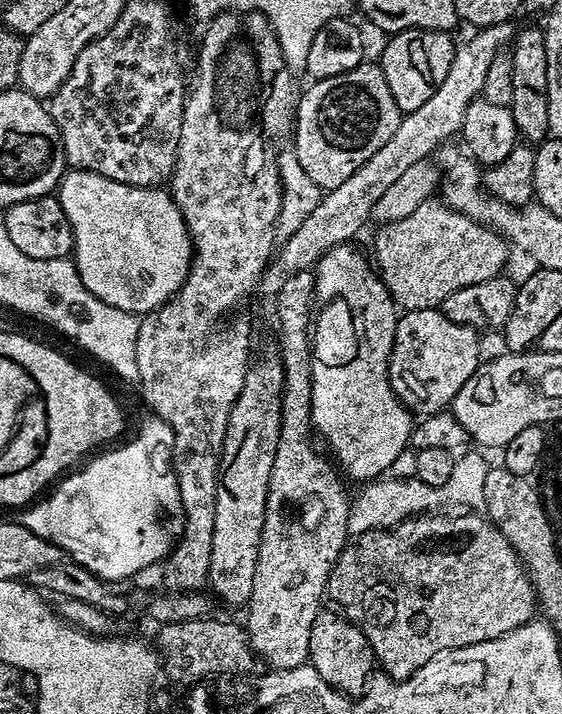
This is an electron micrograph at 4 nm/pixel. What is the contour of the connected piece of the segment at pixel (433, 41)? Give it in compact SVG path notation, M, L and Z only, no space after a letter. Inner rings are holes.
M411 28L405 32L397 32L384 48L384 57L378 60L386 74L386 86L390 86L390 94L394 94L394 102L401 113L407 114L418 110L442 86L442 81L450 71L450 62L454 62L457 45L452 44L453 37L447 32Z

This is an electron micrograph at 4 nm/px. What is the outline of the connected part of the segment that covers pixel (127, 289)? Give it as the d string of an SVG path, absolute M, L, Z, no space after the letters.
M72 168L60 179L58 199L72 227L76 269L86 290L90 290L94 298L110 306L118 306L118 310L147 314L161 308L180 291L192 265L192 236L180 207L163 187L139 188L114 182L84 168Z

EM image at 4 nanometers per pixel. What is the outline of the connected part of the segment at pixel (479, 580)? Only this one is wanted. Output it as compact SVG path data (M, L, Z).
M468 510L465 516L436 516L440 514L421 514L395 524L392 528L376 528L373 532L361 532L355 538L349 539L340 552L336 565L328 576L326 589L327 599L333 600L335 607L343 615L347 616L354 624L359 624L360 629L366 634L366 638L372 647L372 655L377 661L384 663L383 671L393 680L407 680L434 654L438 654L447 648L461 648L462 646L474 646L478 642L490 642L494 638L502 638L510 634L518 626L528 624L538 612L536 591L532 588L532 580L524 571L524 564L520 555L512 549L512 544L501 534L500 529L488 519L487 515L475 516L475 511Z

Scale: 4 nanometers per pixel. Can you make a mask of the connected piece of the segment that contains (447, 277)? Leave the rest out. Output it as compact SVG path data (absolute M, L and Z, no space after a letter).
M440 198L422 202L406 218L381 224L375 230L375 267L393 301L404 312L440 308L454 290L486 282L507 269L508 241L496 229L472 220Z

